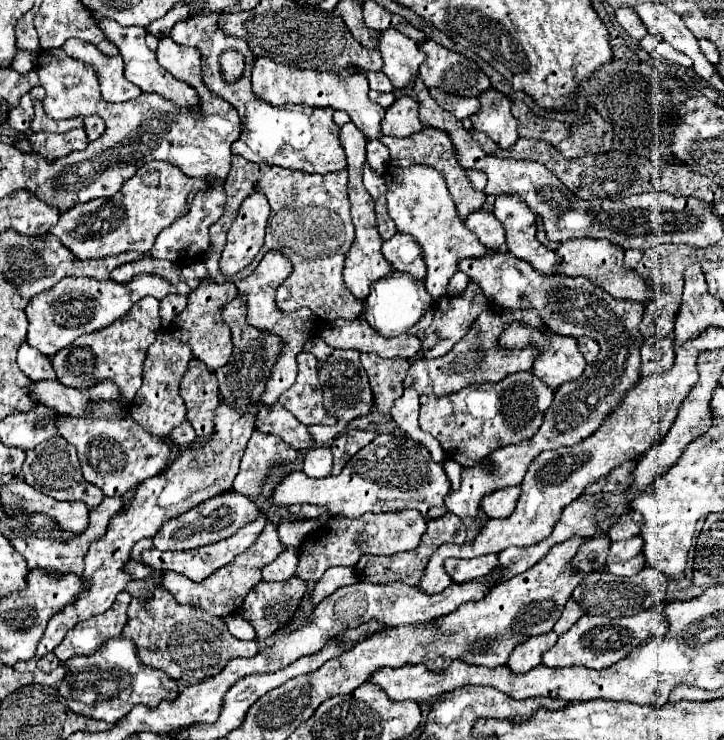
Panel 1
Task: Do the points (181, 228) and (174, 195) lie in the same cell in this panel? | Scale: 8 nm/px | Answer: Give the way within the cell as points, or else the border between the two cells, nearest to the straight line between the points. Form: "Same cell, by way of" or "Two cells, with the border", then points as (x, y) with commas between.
Two cells, with the border (149, 254), (158, 235), (172, 225), (176, 219), (188, 214), (193, 196), (209, 188), (207, 178)

